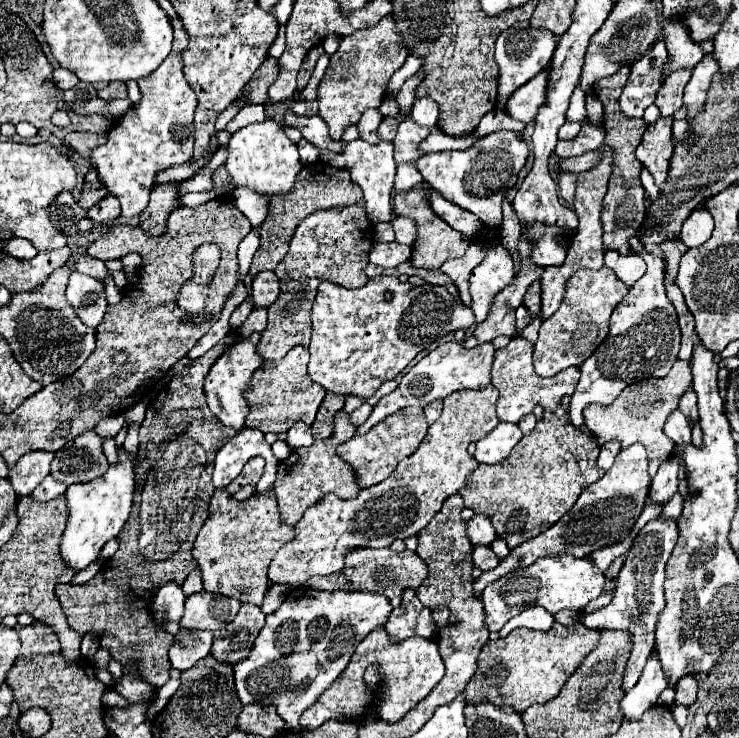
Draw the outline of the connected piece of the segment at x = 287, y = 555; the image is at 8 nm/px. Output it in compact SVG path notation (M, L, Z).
M493 386L447 396L443 400L441 418L429 426L417 452L401 460L387 480L363 488L353 500L341 500L335 494L327 494L305 512L295 524L295 538L275 554L269 566L269 580L273 584L299 586L311 576L339 572L343 568L343 558L351 548L383 548L397 538L417 536L417 532L441 510L443 502L463 488L467 474L479 466L479 462L467 454L467 446L487 436L499 424L495 414L497 396L499 392Z

